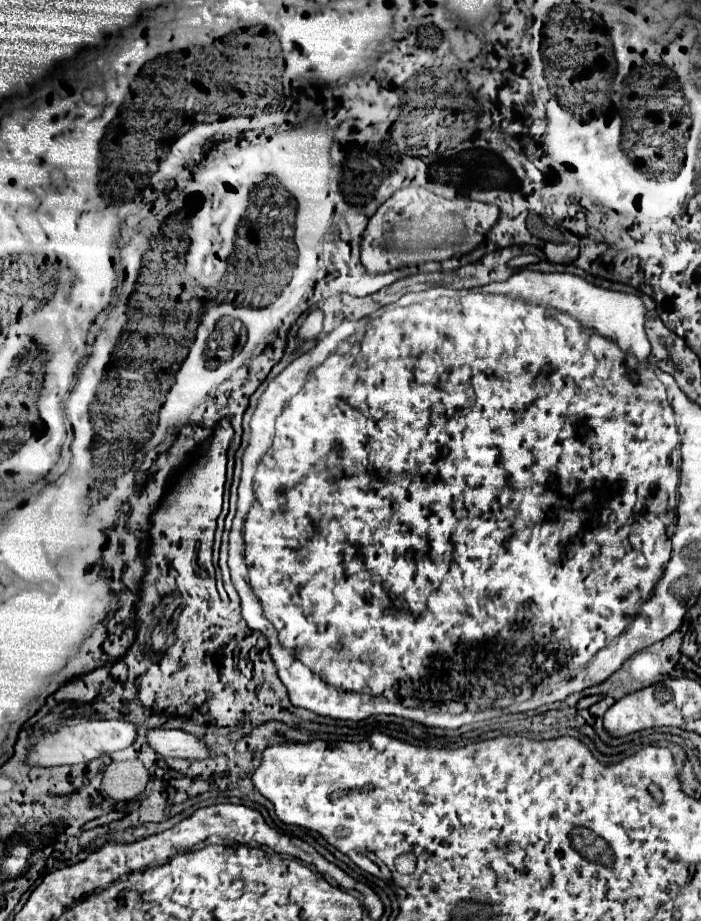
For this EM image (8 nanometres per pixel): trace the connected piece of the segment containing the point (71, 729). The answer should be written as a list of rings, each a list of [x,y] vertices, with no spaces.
[[[88,720],[78,726],[62,726],[56,732],[46,732],[40,742],[28,750],[26,762],[30,766],[62,766],[62,764],[80,764],[100,758],[102,754],[112,754],[116,750],[128,748],[136,738],[134,724],[126,720]]]

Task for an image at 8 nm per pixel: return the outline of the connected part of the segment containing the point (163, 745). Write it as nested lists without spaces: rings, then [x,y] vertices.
[[[150,728],[148,744],[160,756],[172,756],[172,758],[206,758],[208,756],[208,748],[198,738],[182,730]]]

